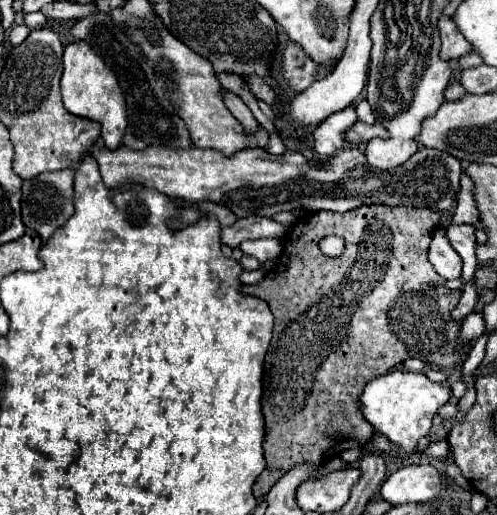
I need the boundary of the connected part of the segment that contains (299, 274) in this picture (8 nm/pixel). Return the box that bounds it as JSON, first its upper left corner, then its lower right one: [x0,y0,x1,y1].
[241,205,461,499]

